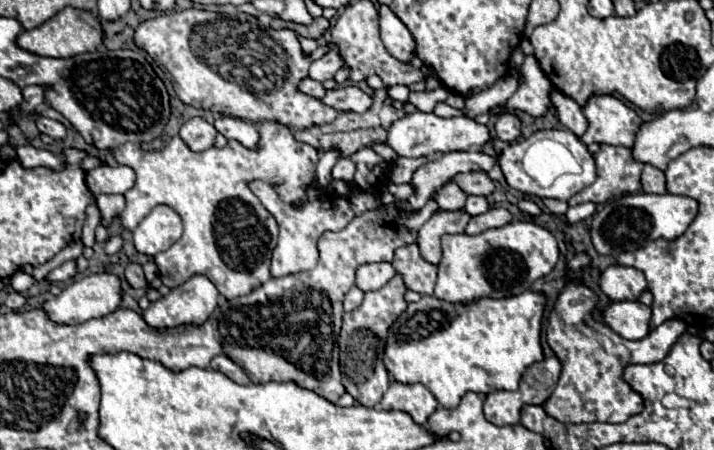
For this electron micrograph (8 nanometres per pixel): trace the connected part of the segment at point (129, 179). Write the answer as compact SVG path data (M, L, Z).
M99 166L87 172L87 186L93 194L125 194L135 184L135 172L129 166Z

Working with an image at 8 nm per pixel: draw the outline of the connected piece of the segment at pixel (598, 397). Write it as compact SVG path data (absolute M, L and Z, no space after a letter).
M577 254L569 260L569 284L559 294L555 310L549 318L547 342L555 356L561 360L563 372L557 388L547 398L543 408L549 416L565 424L621 424L643 410L643 398L623 380L623 368L627 364L651 364L663 360L675 340L685 332L685 324L677 318L663 322L657 328L657 342L629 342L621 338L609 326L593 318L597 296L581 284L581 268L589 262L591 258L587 254Z

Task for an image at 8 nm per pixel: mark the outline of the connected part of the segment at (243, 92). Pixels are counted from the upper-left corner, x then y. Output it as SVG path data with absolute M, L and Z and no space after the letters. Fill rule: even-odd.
M189 8L181 12L167 12L157 18L149 18L135 28L135 44L169 72L177 96L195 108L221 112L225 116L235 116L251 122L275 120L291 130L309 128L313 124L327 124L339 114L331 106L325 106L319 98L309 98L297 90L297 82L307 78L307 70L313 62L311 54L303 54L299 44L299 34L295 30L273 30L261 26L255 16L245 12L219 14L199 8Z

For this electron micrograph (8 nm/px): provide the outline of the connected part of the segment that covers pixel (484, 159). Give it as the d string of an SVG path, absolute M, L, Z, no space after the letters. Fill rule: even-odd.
M463 150L463 152L449 152L439 160L427 162L413 174L415 194L407 200L409 210L421 210L431 194L435 194L445 182L449 182L459 172L483 170L489 172L497 164L495 156L489 156L481 150Z

